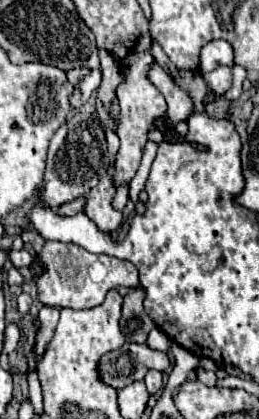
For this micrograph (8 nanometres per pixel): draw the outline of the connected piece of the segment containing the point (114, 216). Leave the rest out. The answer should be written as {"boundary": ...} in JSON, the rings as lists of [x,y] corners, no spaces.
{"boundary":[[[110,165],[108,173],[84,197],[86,201],[84,213],[96,223],[96,227],[102,233],[114,233],[122,225],[122,211],[112,207],[114,195],[116,195],[116,185],[112,181],[112,165]]]}

